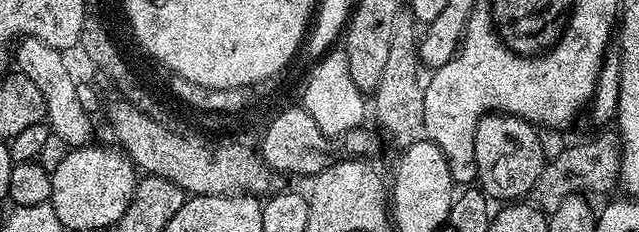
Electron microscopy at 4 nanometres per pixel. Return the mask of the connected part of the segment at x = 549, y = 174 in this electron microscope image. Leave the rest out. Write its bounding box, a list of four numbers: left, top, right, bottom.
[529,131,623,215]

